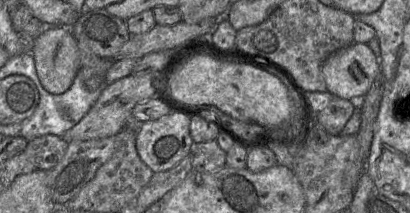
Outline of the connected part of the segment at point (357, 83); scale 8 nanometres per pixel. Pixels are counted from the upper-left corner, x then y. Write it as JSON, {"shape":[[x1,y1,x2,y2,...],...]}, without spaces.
{"shape":[[356,43,330,55,322,66,326,90,348,100,360,100,381,74,381,65,368,44]]}

